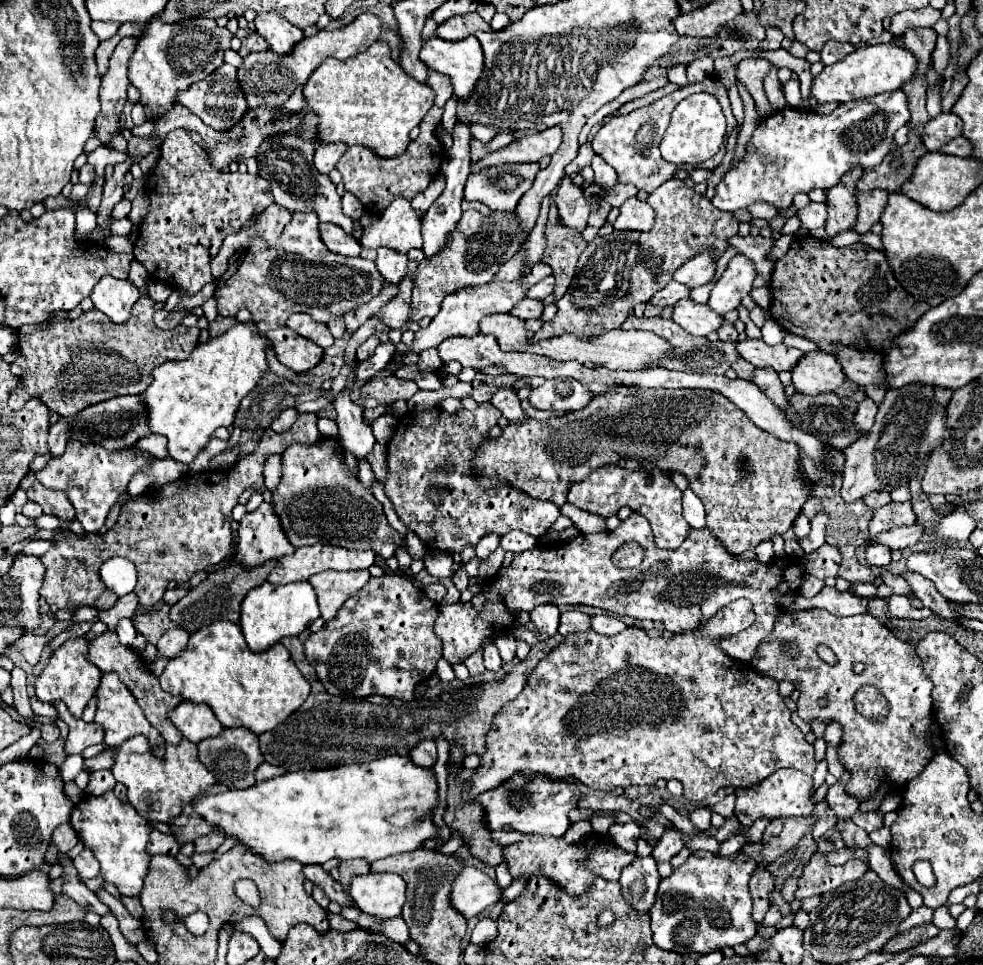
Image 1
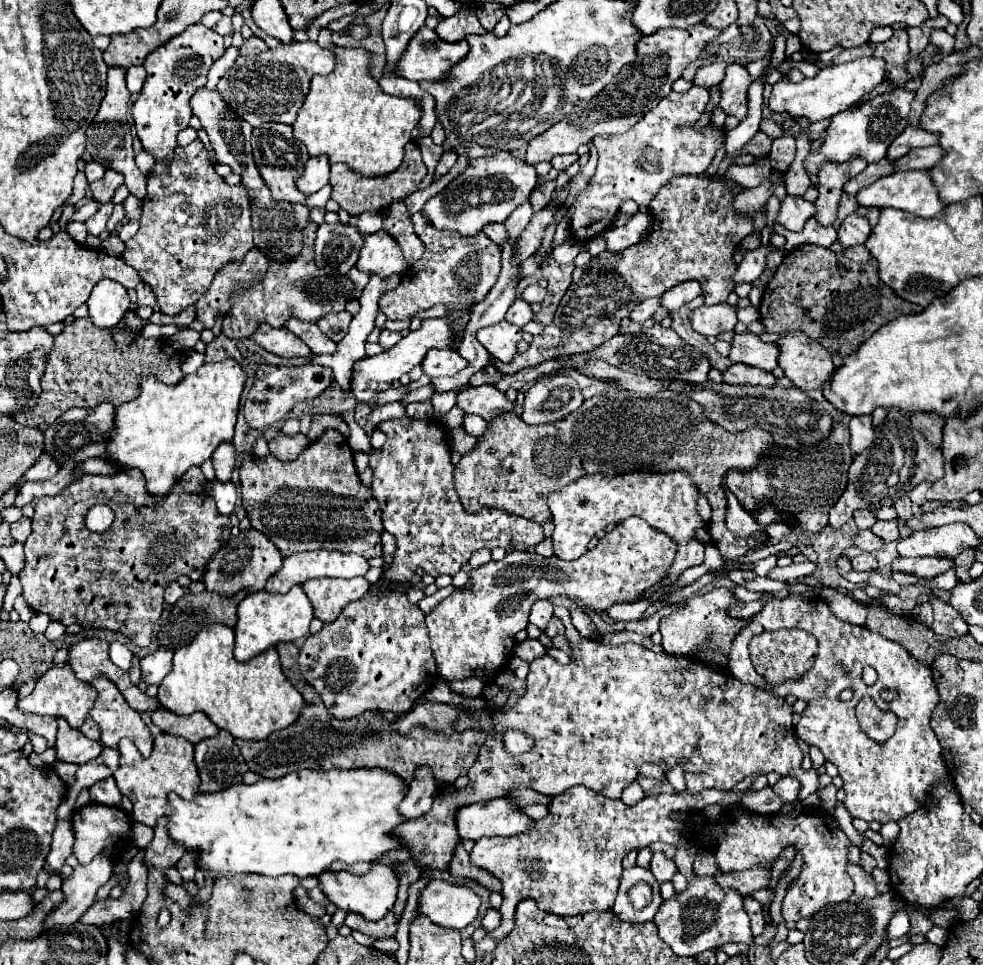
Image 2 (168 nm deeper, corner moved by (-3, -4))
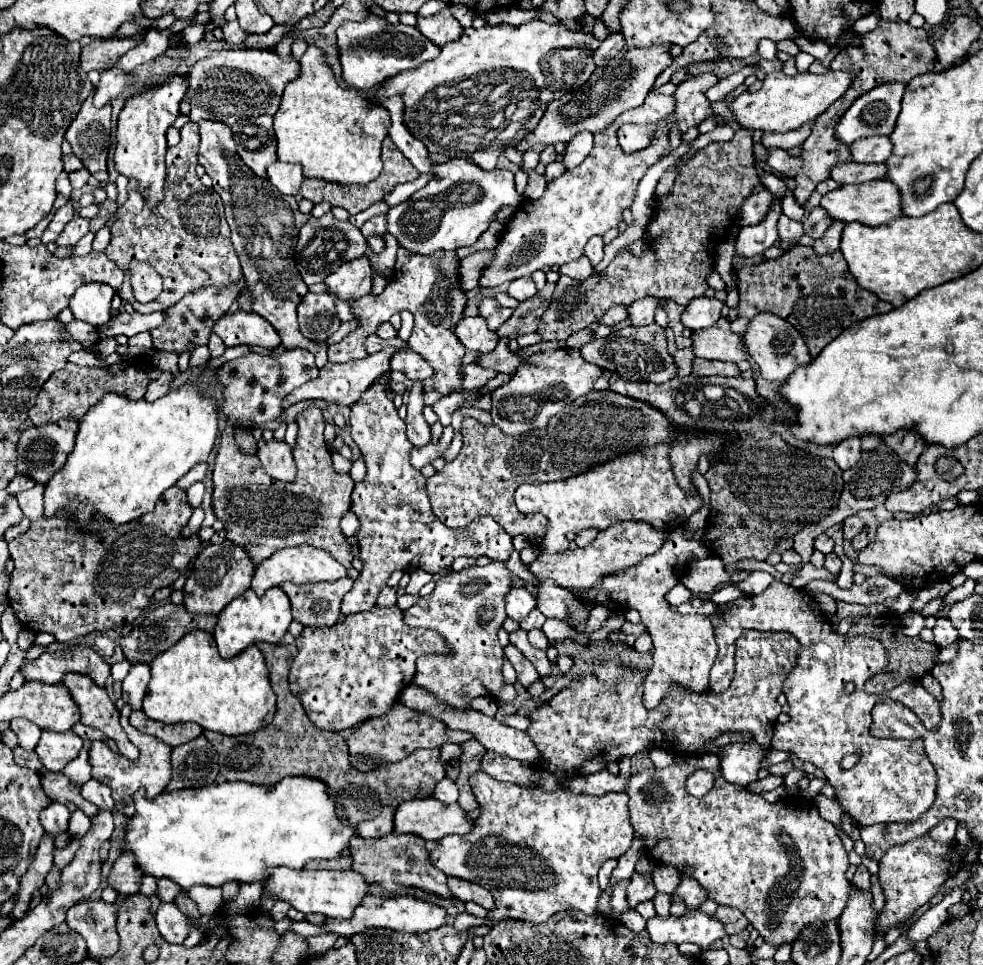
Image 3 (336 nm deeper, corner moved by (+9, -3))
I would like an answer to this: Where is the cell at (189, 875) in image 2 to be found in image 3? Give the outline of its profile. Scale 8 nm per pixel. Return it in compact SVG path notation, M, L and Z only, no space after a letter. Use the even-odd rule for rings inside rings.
M160 879L160 881L158 881L158 891L156 891L156 895L158 895L160 901L172 903L174 897L176 897L180 891L182 891L182 889L180 889L176 883L172 883L170 879Z

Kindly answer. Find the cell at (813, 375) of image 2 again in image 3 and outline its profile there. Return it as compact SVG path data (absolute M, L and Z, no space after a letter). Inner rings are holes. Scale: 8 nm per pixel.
M760 313L750 319L744 331L744 343L746 343L746 351L758 363L760 375L766 381L782 383L798 365L806 365L812 361L804 337L786 319L778 319L772 313Z

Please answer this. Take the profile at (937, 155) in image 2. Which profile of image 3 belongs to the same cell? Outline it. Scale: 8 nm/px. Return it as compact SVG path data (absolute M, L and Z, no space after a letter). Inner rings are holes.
M840 163L830 169L830 177L838 183L866 183L870 179L882 177L886 173L886 167L882 163L878 165L866 165L866 163Z

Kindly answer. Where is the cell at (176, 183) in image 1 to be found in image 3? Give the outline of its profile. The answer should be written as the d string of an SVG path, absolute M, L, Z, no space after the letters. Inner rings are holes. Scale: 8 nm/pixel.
M186 123L180 129L180 143L167 149L165 163L167 167L168 201L162 201L156 209L144 205L142 195L136 191L136 185L128 183L128 201L118 207L116 219L110 227L112 239L106 247L106 255L116 261L120 267L128 267L132 259L150 263L164 279L162 295L154 303L138 303L132 295L130 281L124 281L116 291L122 301L130 303L138 313L166 311L178 303L186 293L192 293L200 287L228 287L240 281L242 269L238 255L230 241L230 229L224 217L224 205L220 195L200 183L196 175L196 155L198 155L198 127Z

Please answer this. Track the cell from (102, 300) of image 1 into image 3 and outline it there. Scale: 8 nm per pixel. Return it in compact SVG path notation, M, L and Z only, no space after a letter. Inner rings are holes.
M86 283L76 289L68 307L70 307L74 319L100 327L100 325L108 323L112 317L110 301L112 301L114 293L116 291L104 283Z

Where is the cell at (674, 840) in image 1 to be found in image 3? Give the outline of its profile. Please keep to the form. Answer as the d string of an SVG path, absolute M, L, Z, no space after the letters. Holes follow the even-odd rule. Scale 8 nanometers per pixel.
M632 875L630 885L626 889L626 899L628 899L628 907L630 909L634 909L642 901L654 899L654 895L656 895L656 889L652 885L652 877L650 875Z

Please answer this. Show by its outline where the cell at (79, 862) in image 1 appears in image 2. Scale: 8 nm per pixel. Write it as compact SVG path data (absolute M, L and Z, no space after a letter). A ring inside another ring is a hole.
M106 856L94 858L88 866L78 864L62 884L66 900L48 916L46 928L60 924L74 924L80 914L84 914L92 904L100 886L104 886L112 876L112 862Z

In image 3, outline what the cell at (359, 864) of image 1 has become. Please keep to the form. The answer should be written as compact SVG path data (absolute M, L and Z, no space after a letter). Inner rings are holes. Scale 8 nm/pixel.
M350 857L340 859L326 859L326 861L308 861L306 869L350 869Z

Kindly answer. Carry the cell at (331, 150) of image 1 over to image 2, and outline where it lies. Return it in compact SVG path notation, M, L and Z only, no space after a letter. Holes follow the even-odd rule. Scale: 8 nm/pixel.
M316 156L316 158L308 160L306 170L296 180L296 184L304 194L314 194L324 184L328 184L328 176L330 176L330 160L328 160L328 156Z

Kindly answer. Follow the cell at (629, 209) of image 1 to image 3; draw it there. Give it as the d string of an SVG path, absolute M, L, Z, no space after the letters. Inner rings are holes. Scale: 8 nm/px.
M592 237L586 247L584 247L584 255L590 259L592 265L598 265L602 261L602 237Z

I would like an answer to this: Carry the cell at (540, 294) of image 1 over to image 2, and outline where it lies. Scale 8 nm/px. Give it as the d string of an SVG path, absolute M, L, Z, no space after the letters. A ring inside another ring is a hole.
M530 284L528 288L522 290L520 296L522 296L524 300L528 300L530 304L534 304L534 302L542 302L542 300L546 298L546 288L542 288L542 286L538 286L538 284Z

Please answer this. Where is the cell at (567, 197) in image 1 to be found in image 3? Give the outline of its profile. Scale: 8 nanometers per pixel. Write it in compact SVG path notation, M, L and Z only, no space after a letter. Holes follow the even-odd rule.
M478 251L460 261L460 287L466 291L474 289L480 279L480 271L490 263L492 251Z

